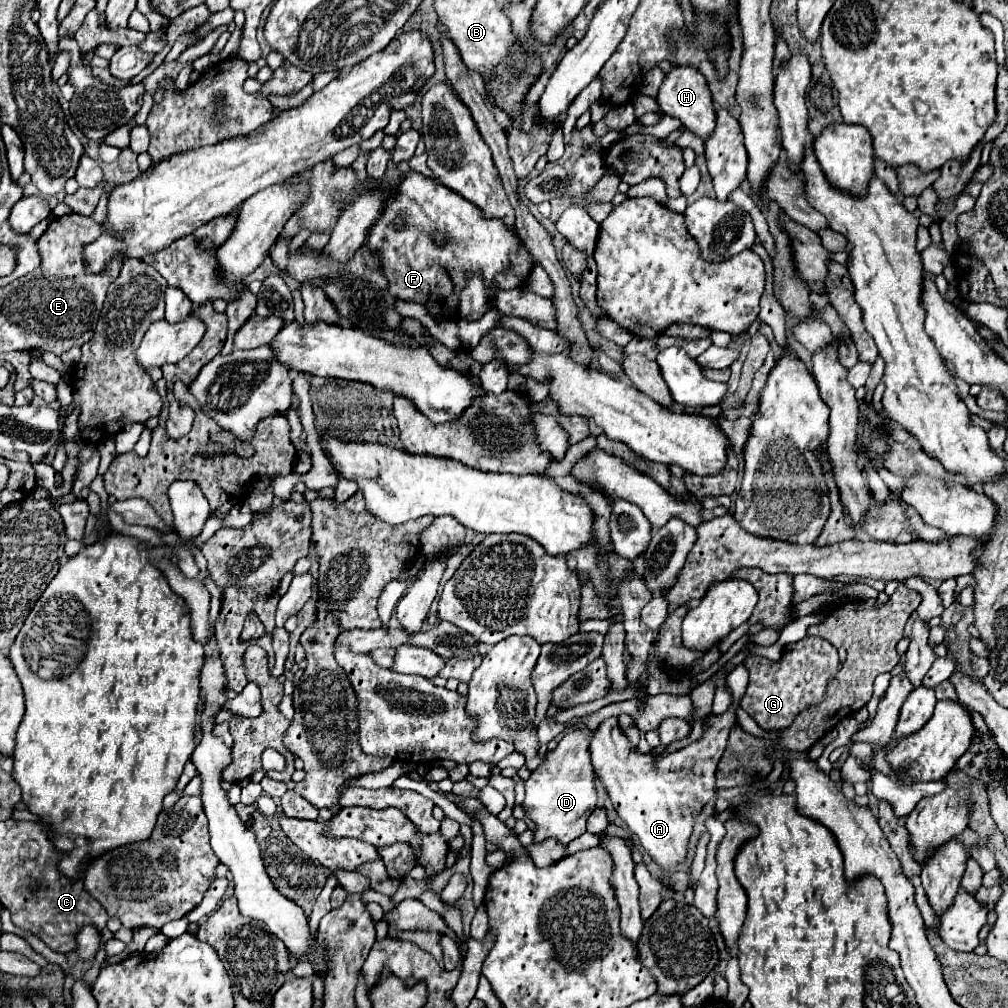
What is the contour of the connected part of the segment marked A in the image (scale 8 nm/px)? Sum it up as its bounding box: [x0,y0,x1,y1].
[589,665,749,875]

